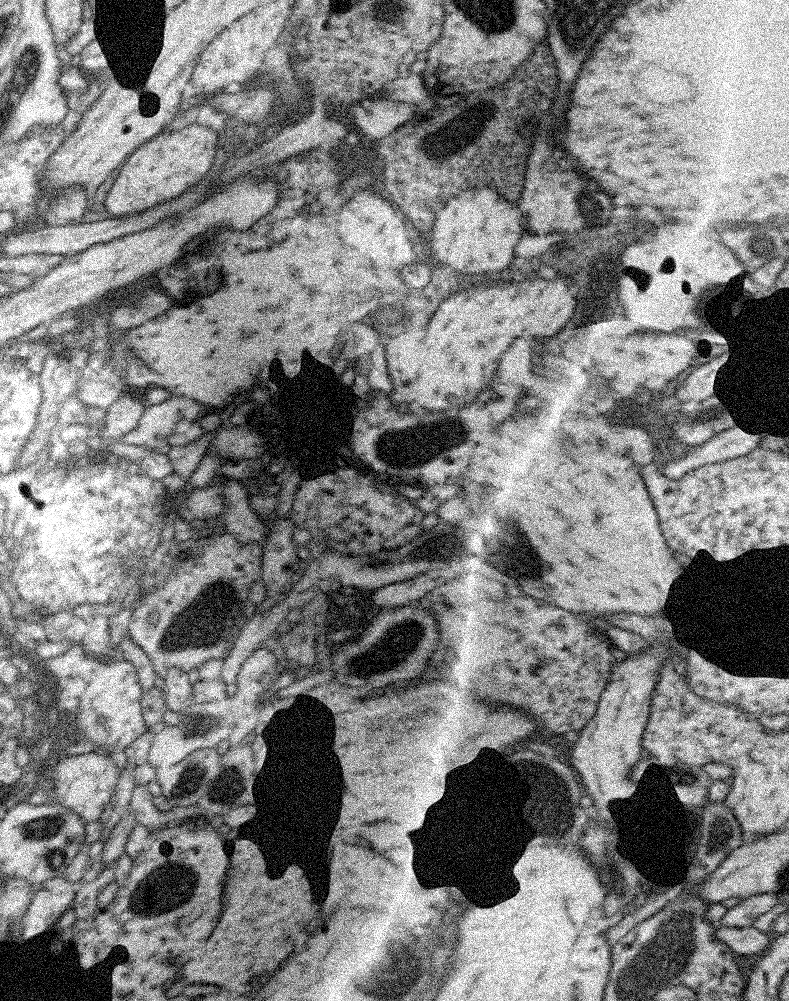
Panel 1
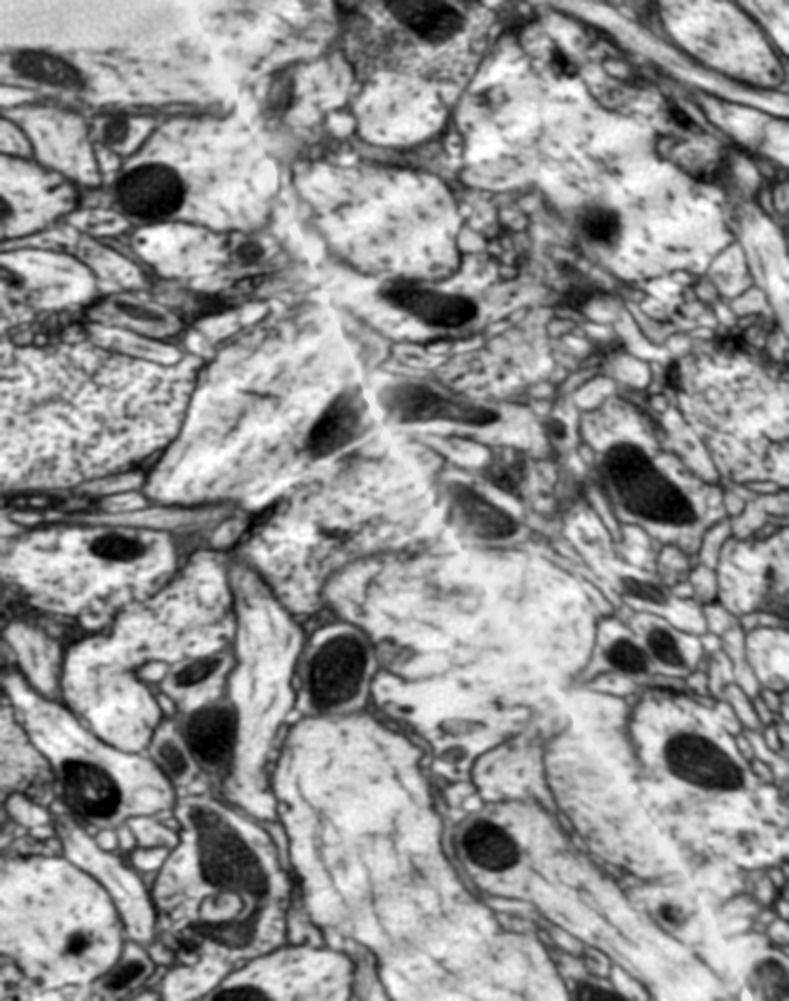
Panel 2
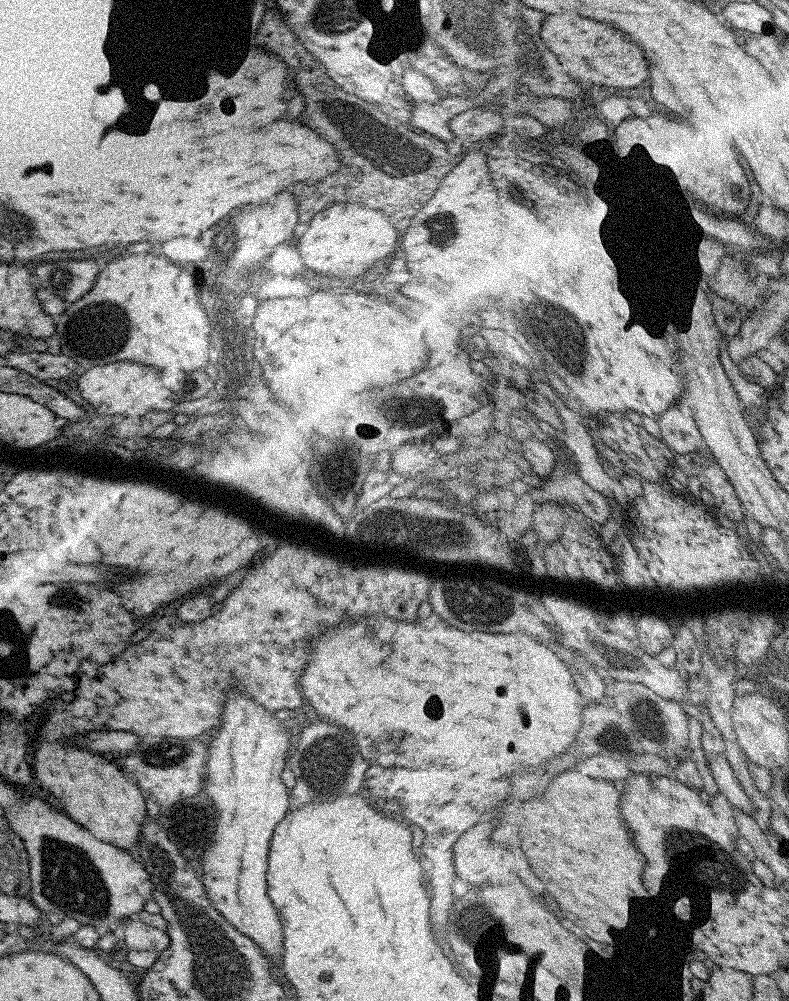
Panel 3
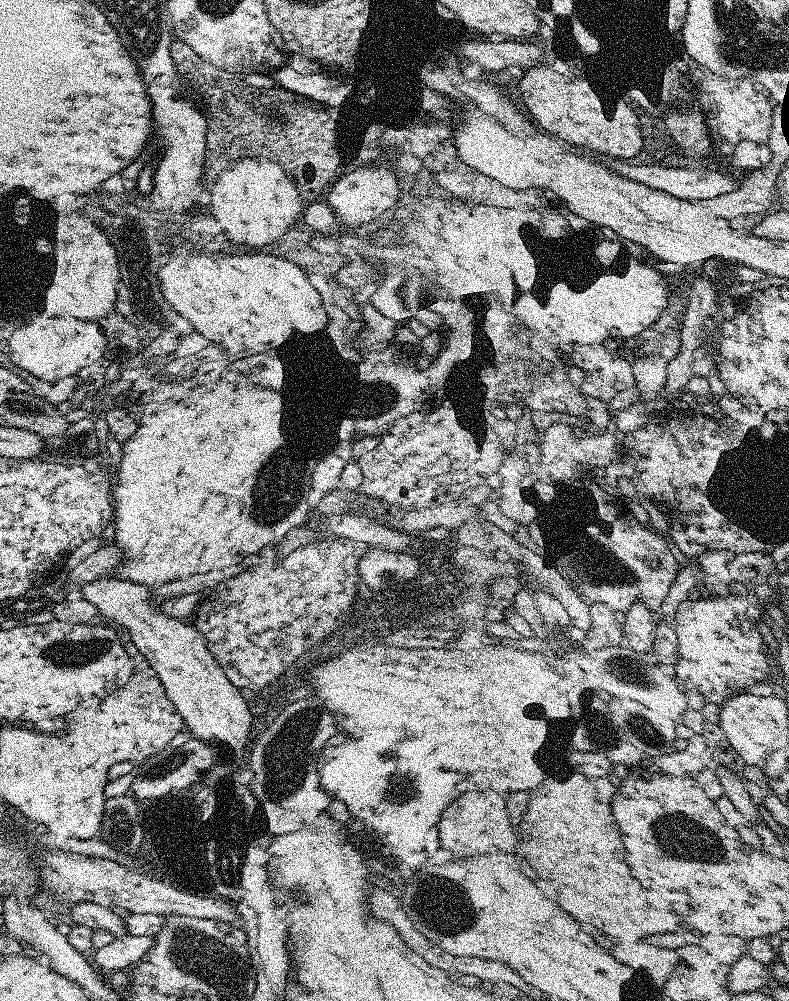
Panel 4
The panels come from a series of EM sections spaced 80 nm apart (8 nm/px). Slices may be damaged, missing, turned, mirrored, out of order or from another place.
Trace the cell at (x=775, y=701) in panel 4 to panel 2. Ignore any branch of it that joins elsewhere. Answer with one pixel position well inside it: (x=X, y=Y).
(x=780, y=659)

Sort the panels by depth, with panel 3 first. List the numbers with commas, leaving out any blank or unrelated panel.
3, 2, 1, 4

